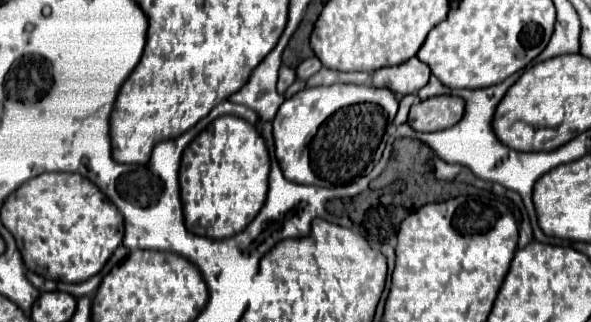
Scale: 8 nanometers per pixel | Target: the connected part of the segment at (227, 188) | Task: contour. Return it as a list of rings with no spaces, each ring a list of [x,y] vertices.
[[[240,117],[214,119],[182,155],[178,181],[186,229],[208,239],[226,239],[244,231],[266,201],[268,173],[270,157],[262,135]]]

